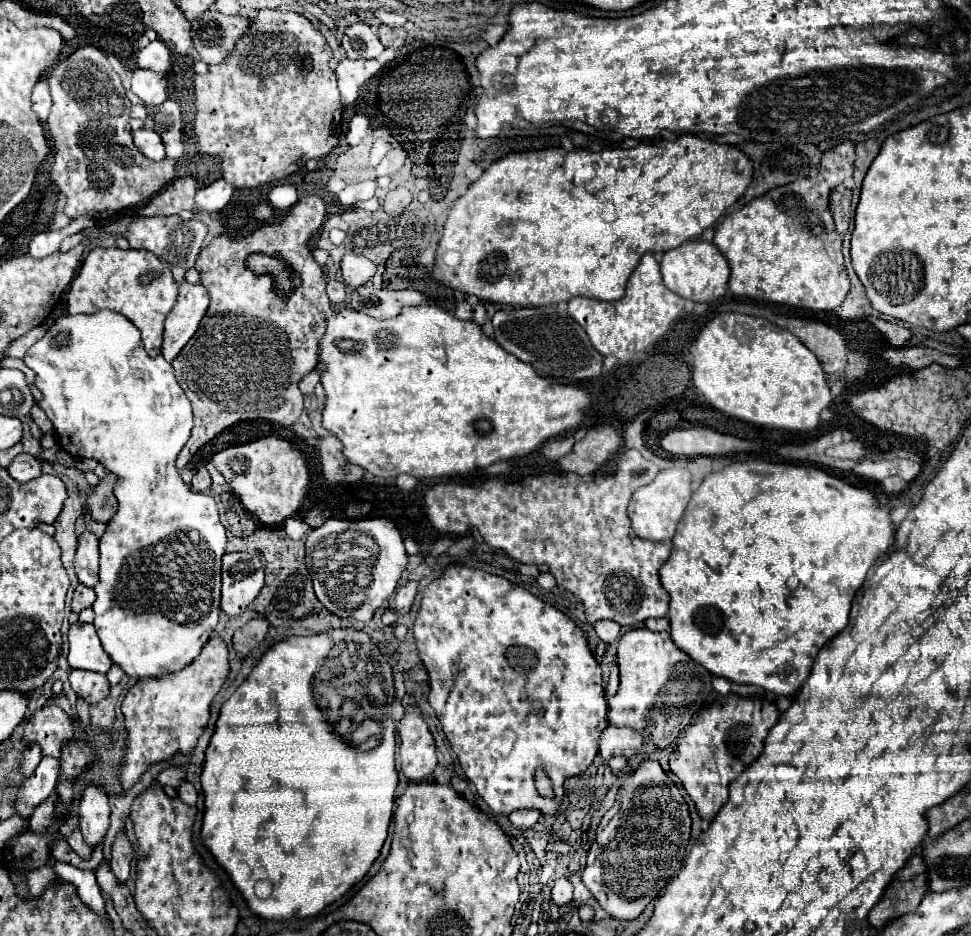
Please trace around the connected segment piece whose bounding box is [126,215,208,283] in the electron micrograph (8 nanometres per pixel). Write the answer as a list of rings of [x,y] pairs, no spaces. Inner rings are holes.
[[[168,215],[168,217],[136,217],[134,223],[128,227],[126,239],[128,239],[130,247],[152,251],[164,265],[172,267],[174,279],[180,283],[184,279],[184,273],[194,267],[194,261],[196,261],[196,257],[198,257],[198,253],[202,249],[206,233],[208,233],[208,227],[200,219],[184,221],[178,215]]]

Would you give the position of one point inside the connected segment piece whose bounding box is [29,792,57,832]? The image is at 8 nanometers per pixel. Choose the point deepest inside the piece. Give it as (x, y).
(41, 819)

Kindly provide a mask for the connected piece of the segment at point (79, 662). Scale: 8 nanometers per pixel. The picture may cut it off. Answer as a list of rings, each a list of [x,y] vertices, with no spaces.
[[[92,623],[70,625],[68,641],[70,641],[68,665],[72,669],[108,673],[108,669],[112,667],[112,661],[110,661],[110,657],[106,657],[106,651],[102,649]]]

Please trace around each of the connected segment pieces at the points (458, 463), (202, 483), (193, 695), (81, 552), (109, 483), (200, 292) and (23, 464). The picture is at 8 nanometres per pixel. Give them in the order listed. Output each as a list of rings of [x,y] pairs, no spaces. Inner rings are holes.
[[[420,305],[420,307],[406,307],[402,313],[394,319],[378,321],[366,313],[354,311],[354,309],[342,309],[328,317],[326,331],[320,339],[318,347],[318,361],[324,367],[320,373],[320,383],[326,393],[324,413],[322,413],[322,427],[334,433],[342,441],[342,453],[352,463],[362,467],[364,471],[376,475],[376,477],[398,477],[400,473],[414,475],[418,479],[428,477],[452,477],[452,475],[468,475],[476,469],[484,469],[498,461],[508,461],[514,457],[524,457],[532,453],[536,447],[540,447],[550,437],[556,437],[560,433],[574,433],[576,441],[580,441],[586,435],[586,429],[580,427],[584,421],[584,411],[590,407],[590,395],[574,385],[560,385],[552,377],[538,377],[530,365],[524,361],[518,361],[514,355],[506,353],[494,339],[486,337],[484,331],[474,321],[460,321],[454,315],[448,315],[448,311],[434,307],[434,305]],[[488,419],[492,423],[492,433],[480,435],[474,429],[474,421]]]
[[[200,469],[200,471],[194,475],[190,487],[192,491],[206,491],[206,489],[210,489],[210,485],[212,485],[210,473],[208,473],[206,469]]]
[[[212,637],[202,653],[186,669],[156,679],[140,679],[122,703],[124,729],[128,733],[126,757],[120,765],[120,779],[124,792],[142,777],[142,773],[162,761],[170,761],[176,753],[190,755],[198,737],[204,733],[210,719],[210,703],[228,677],[228,645],[220,637]]]
[[[86,531],[80,537],[80,545],[74,559],[76,577],[86,587],[96,587],[98,583],[98,539]]]
[[[108,473],[88,493],[86,507],[90,511],[90,517],[94,521],[98,521],[98,523],[108,523],[114,517],[114,513],[116,513],[116,497],[114,497],[114,491],[112,491],[114,483],[116,483],[116,477],[112,473]]]
[[[180,283],[178,301],[174,309],[168,313],[164,327],[162,357],[166,361],[172,361],[198,331],[198,325],[208,309],[208,301],[210,297],[206,293],[206,287]]]
[[[20,453],[10,465],[8,465],[8,473],[12,479],[16,479],[18,483],[28,483],[36,477],[42,475],[40,469],[40,461],[28,453]]]

